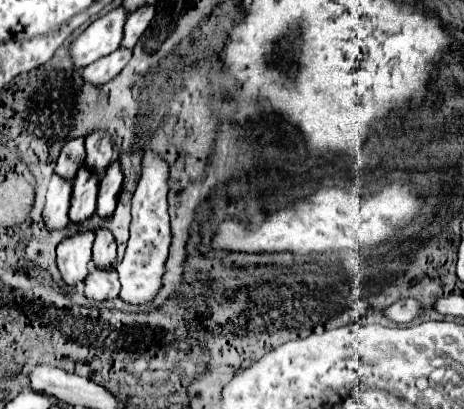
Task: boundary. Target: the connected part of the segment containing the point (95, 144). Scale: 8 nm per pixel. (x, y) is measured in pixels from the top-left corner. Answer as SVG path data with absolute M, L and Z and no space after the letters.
M98 129L86 137L86 167L102 175L112 161L112 137L104 129Z

